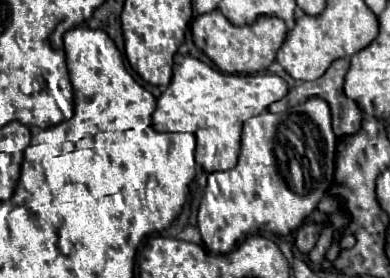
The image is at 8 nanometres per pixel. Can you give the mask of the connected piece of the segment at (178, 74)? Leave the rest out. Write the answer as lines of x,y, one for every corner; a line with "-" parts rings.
175,56
169,88
157,98
152,125
157,132
195,134
195,160
207,172
231,170
237,164
245,120
287,96
287,82
275,74
223,74
193,56

